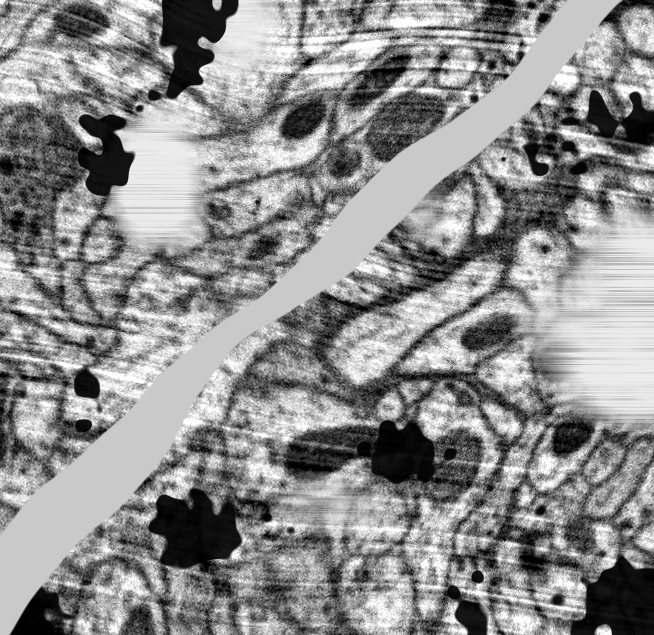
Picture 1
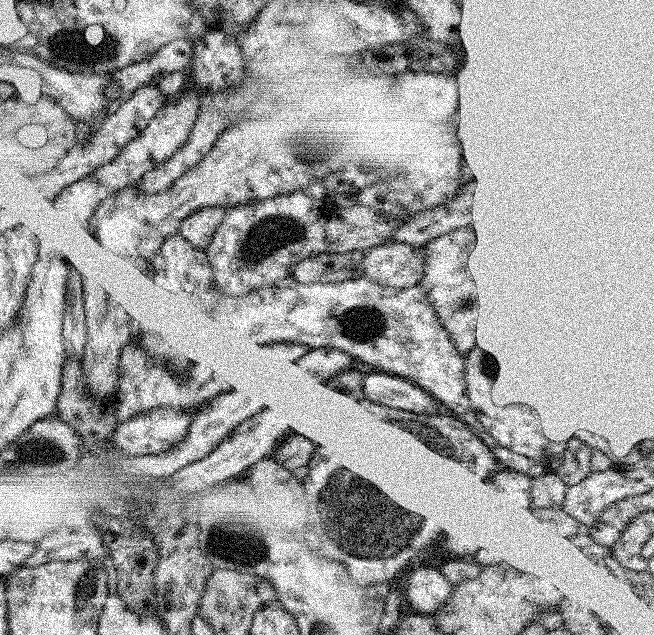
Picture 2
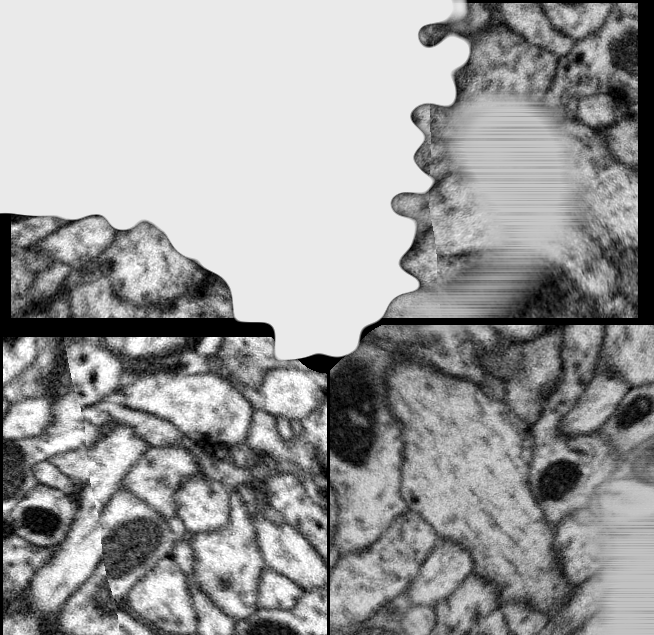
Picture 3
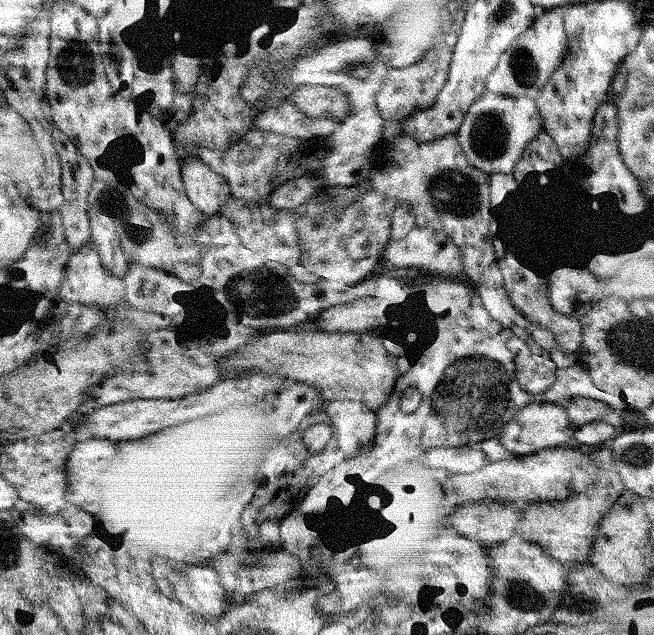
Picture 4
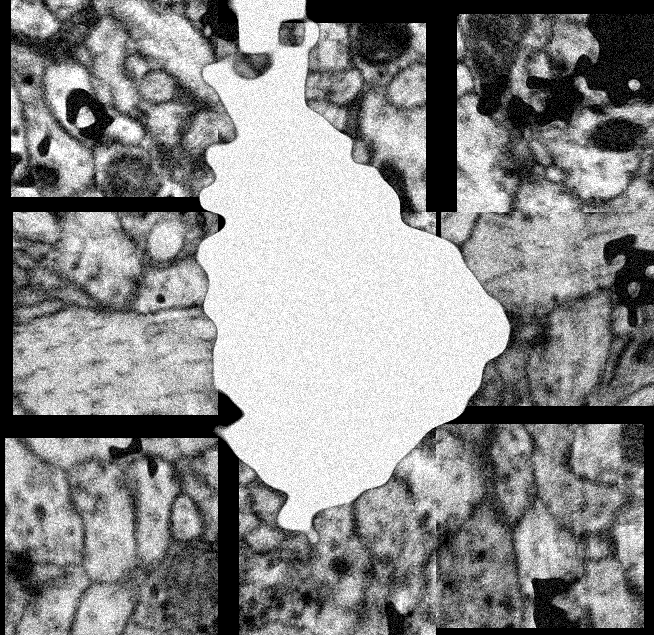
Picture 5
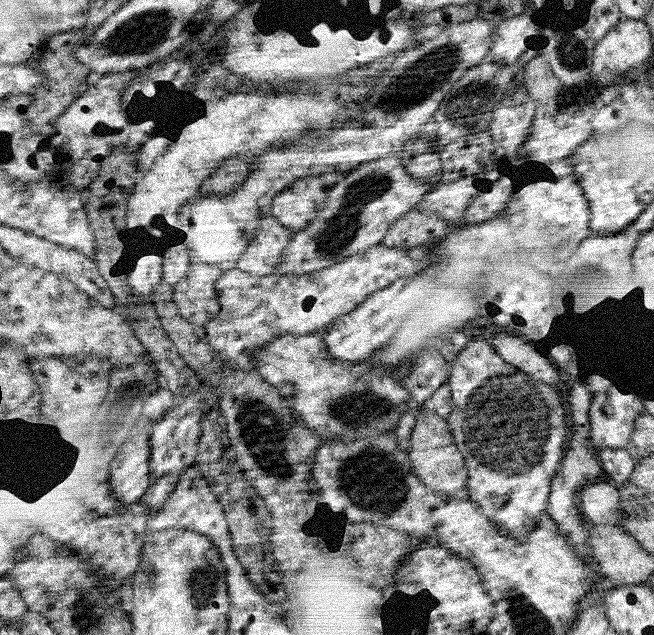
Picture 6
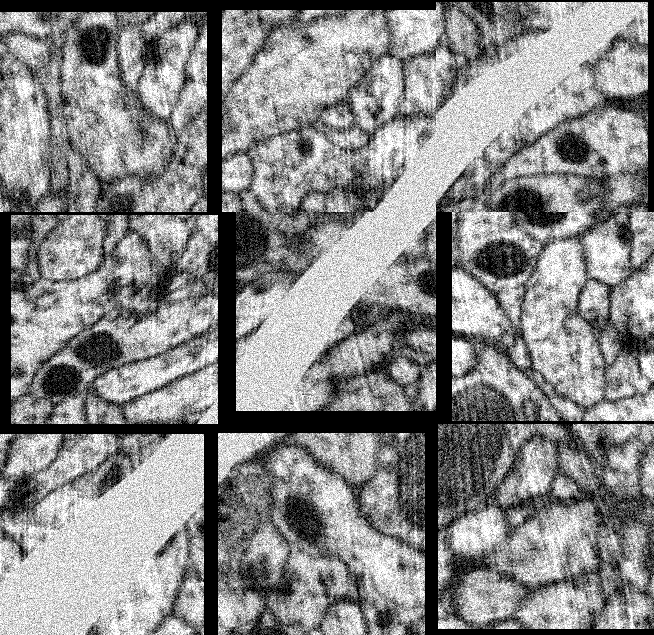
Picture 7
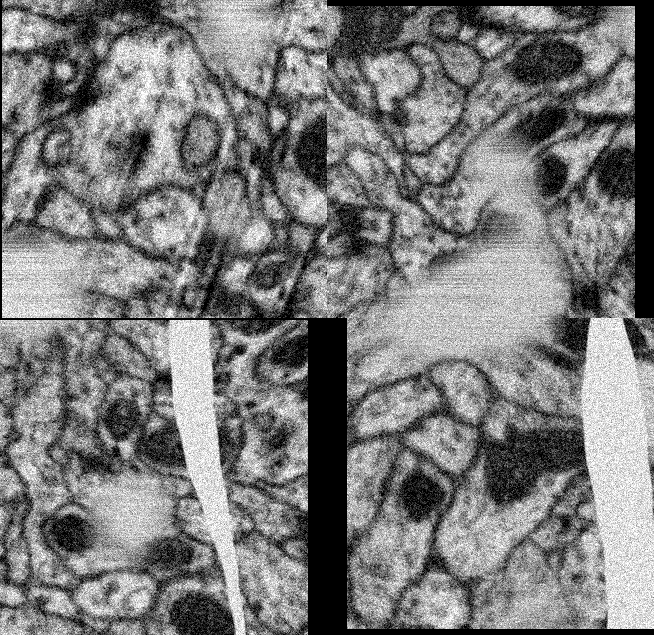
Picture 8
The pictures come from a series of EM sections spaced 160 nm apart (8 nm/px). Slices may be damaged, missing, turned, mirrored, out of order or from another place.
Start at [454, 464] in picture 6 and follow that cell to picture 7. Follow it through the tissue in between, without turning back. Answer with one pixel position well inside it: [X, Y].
[373, 401]

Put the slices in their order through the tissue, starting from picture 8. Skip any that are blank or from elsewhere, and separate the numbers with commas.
8, 4, 7, 2, 6, 1, 3, 5

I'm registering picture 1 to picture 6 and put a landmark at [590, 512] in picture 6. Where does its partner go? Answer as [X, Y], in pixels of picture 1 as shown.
[489, 558]

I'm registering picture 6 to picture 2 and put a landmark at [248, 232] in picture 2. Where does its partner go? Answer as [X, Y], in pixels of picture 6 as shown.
[346, 197]

